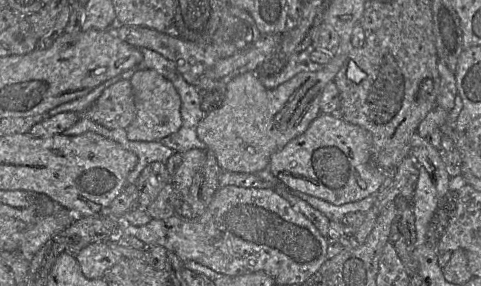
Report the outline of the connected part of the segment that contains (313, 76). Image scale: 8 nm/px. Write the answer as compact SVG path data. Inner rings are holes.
M336 53L320 71L301 72L274 89L266 88L255 71L234 77L225 86L225 99L220 107L205 112L198 124L197 136L212 151L223 171L257 173L270 164L272 154L281 150L288 142L304 133L311 122L321 114L320 100L325 86L334 81L347 55Z

